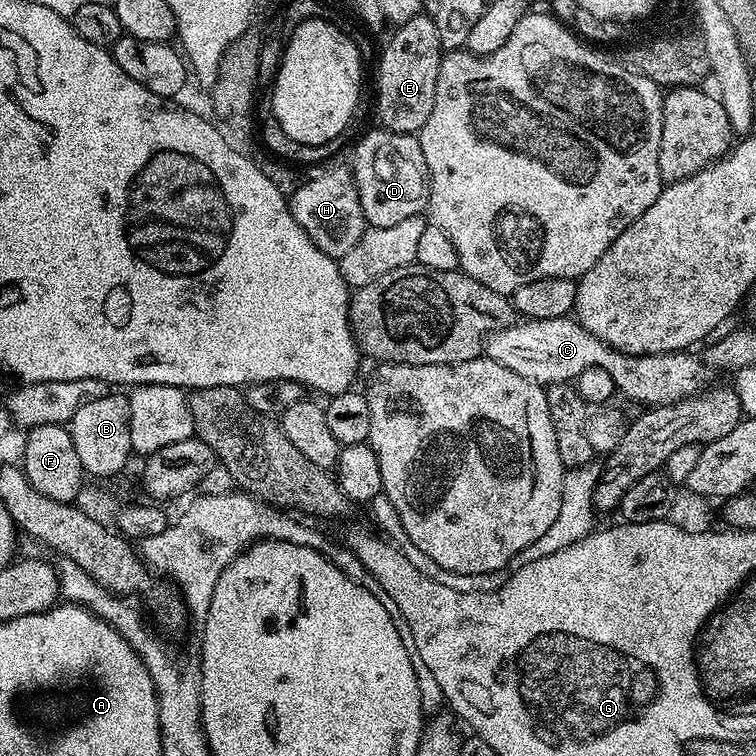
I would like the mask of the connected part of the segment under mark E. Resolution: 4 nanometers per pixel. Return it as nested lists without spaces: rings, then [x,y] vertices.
[[[423,14],[399,25],[388,40],[376,68],[376,116],[379,127],[390,132],[419,133],[434,110],[434,94],[442,59],[442,45],[434,22]]]

